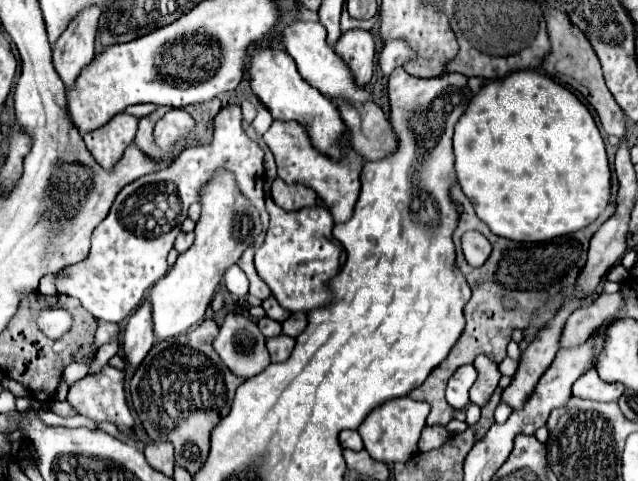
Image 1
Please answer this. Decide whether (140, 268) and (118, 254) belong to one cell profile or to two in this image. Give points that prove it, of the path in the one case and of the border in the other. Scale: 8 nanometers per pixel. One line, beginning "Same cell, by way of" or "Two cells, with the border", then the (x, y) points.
Same cell, by way of (131, 256)

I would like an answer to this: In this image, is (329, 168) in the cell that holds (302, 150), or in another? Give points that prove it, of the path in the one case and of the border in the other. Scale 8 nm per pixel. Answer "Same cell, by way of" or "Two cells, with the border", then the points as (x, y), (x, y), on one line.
Same cell, by way of (312, 163)

